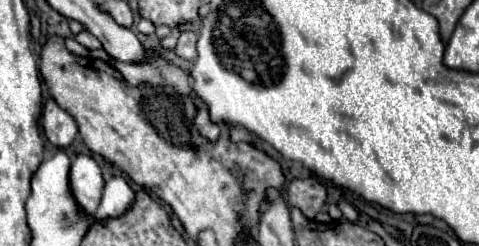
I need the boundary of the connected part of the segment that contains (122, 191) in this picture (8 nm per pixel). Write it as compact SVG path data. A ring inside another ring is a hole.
M114 176L104 186L104 194L102 194L102 202L98 206L96 218L104 220L104 218L116 218L124 214L124 210L132 206L132 198L134 198L134 192L128 186L128 182L122 176Z

